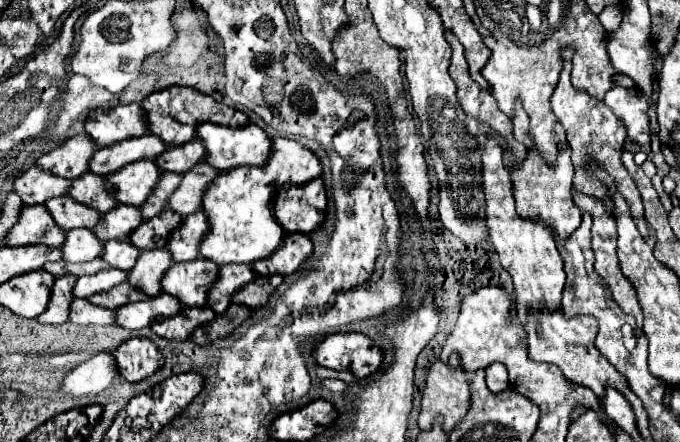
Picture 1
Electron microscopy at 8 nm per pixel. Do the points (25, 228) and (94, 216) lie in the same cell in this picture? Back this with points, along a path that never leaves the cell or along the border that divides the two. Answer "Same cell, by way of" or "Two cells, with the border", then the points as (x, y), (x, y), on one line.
Two cells, with the border (45, 204), (54, 221), (67, 232)

